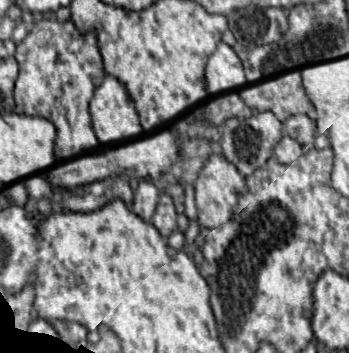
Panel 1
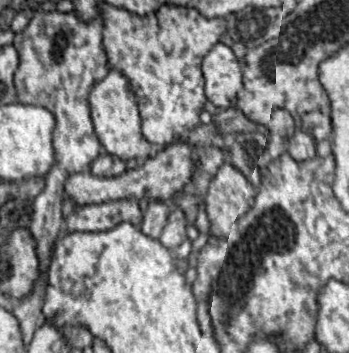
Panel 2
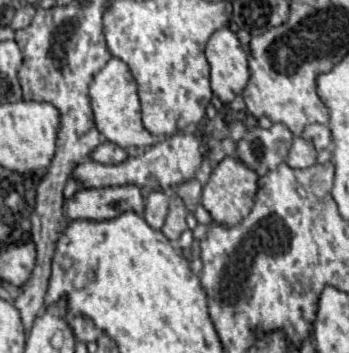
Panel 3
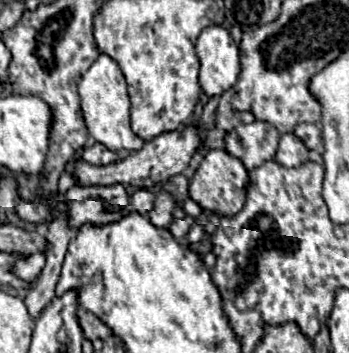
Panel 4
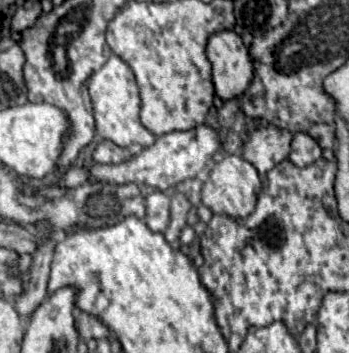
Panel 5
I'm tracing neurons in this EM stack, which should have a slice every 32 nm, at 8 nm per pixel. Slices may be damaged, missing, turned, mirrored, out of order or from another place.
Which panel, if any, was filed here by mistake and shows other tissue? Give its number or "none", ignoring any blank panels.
none

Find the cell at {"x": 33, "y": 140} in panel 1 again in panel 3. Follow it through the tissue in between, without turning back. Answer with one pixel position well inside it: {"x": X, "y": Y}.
{"x": 20, "y": 136}

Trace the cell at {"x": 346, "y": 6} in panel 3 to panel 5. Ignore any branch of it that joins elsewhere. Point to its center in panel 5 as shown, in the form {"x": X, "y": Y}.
{"x": 325, "y": 27}

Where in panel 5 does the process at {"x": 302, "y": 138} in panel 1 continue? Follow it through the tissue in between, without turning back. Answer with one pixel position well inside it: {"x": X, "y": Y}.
{"x": 325, "y": 134}

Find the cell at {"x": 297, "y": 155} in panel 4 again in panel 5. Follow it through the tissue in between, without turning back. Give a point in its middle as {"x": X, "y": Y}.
{"x": 304, "y": 151}

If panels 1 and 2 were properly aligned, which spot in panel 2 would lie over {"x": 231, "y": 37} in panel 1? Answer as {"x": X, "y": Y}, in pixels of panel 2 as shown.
{"x": 228, "y": 37}

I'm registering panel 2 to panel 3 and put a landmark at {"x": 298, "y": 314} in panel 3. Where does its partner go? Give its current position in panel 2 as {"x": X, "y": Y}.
{"x": 302, "y": 308}

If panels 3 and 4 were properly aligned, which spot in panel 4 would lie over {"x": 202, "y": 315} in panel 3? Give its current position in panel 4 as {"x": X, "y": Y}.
{"x": 214, "y": 312}

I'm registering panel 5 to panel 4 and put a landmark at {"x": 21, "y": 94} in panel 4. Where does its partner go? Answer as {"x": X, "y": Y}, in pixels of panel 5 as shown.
{"x": 33, "y": 100}

